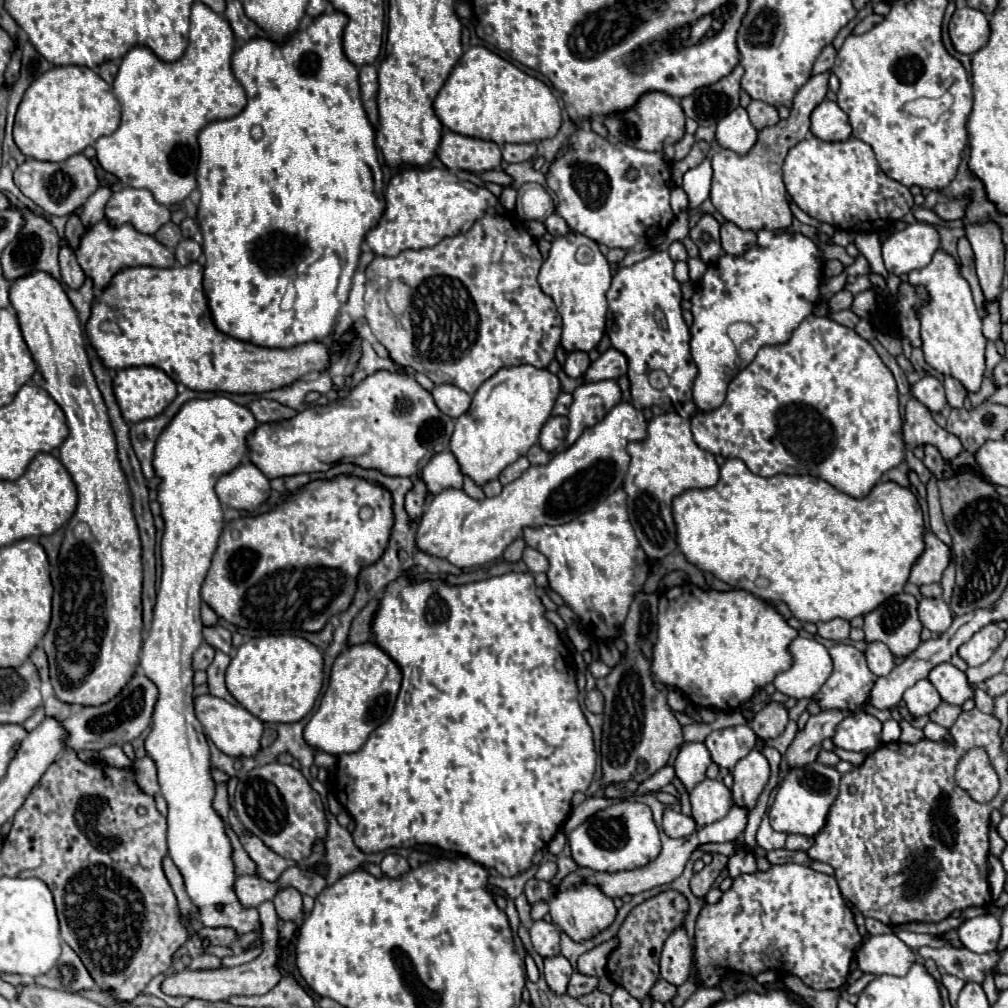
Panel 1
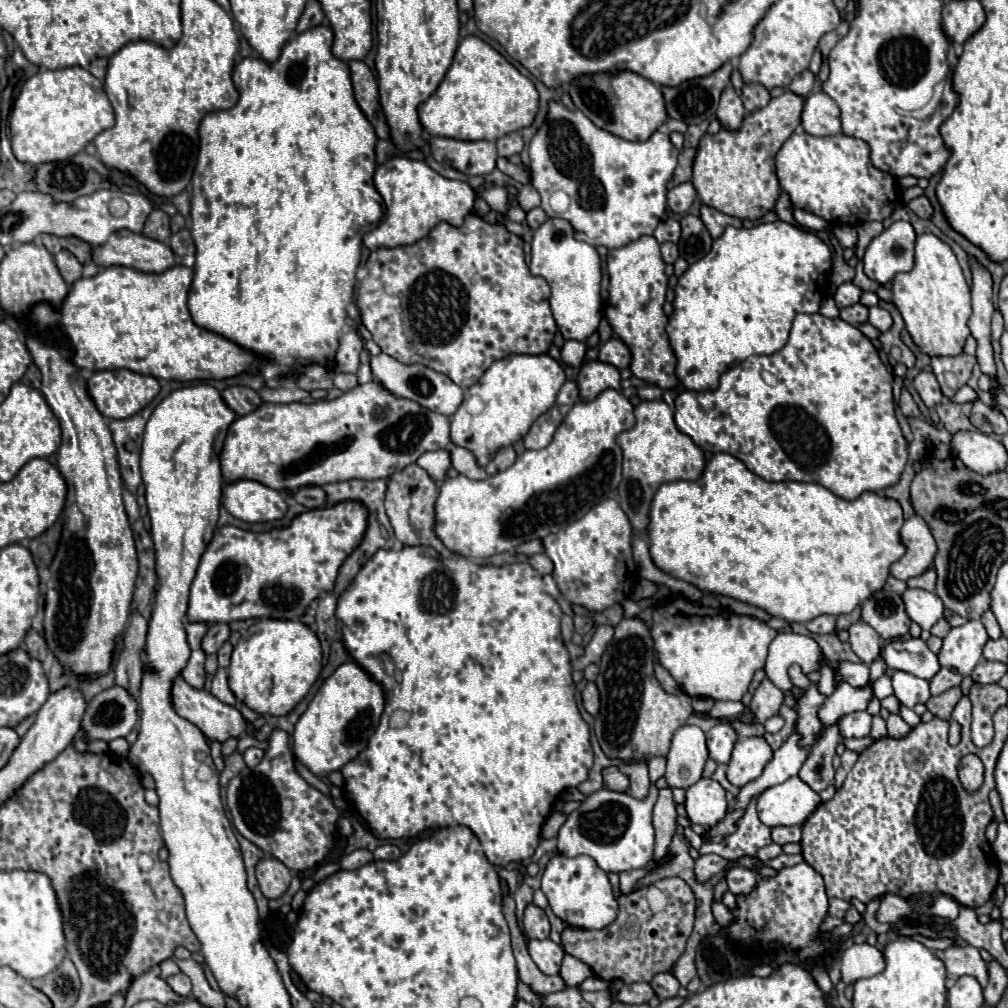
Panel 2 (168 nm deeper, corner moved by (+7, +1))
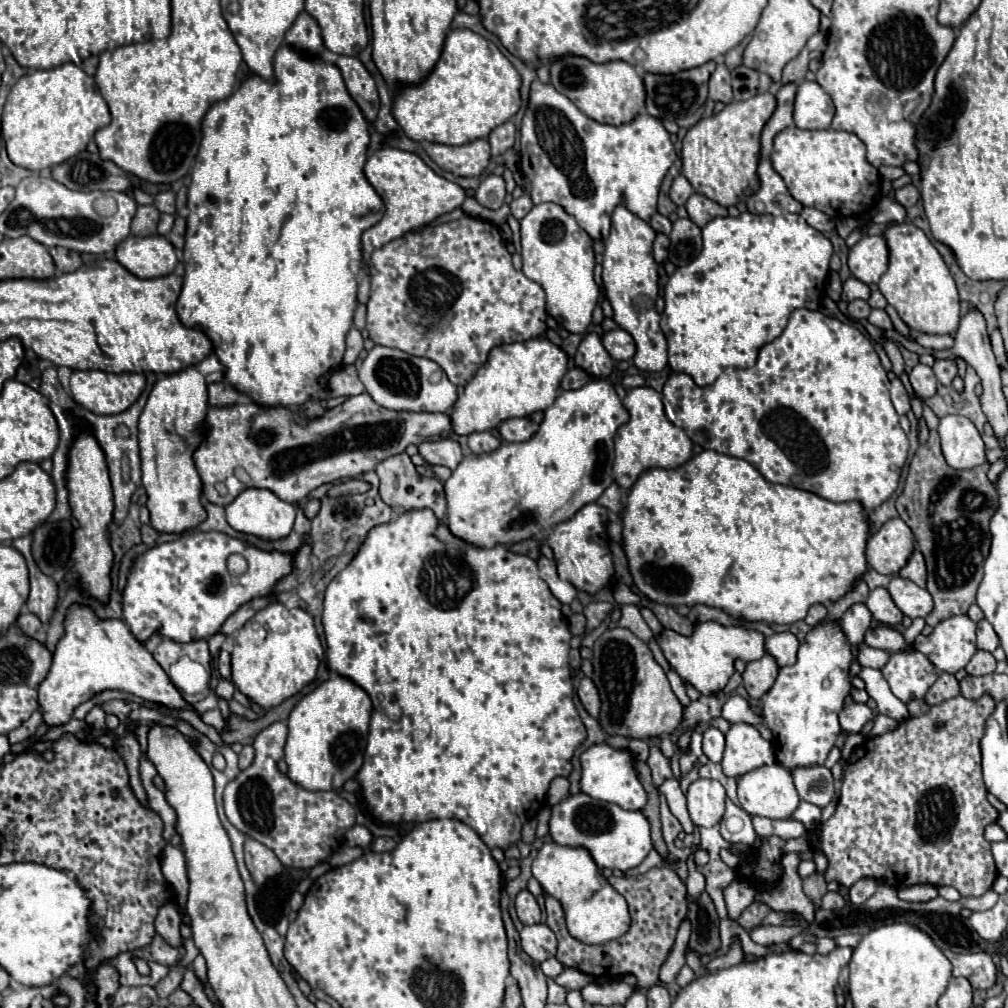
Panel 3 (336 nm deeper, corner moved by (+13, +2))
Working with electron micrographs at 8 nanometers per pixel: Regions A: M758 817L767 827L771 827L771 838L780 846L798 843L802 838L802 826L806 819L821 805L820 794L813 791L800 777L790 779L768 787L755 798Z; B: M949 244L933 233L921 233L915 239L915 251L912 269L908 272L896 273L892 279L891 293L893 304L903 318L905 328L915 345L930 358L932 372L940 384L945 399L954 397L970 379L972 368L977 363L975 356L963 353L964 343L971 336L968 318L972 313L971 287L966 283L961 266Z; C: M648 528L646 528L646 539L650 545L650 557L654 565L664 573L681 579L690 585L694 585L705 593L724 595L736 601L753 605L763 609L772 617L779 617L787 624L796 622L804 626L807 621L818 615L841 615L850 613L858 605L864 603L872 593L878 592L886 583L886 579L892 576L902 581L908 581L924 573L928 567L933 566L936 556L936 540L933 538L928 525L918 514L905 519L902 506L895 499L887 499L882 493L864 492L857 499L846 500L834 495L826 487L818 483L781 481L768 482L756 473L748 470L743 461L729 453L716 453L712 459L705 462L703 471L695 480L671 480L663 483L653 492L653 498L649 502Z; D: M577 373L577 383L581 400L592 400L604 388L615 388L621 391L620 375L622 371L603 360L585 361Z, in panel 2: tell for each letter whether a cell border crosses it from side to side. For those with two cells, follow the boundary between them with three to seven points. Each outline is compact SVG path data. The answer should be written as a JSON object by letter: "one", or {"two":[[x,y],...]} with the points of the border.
{"A":{"two":[[801,826],[797,824],[776,825],[771,828]]},"B":{"two":[[962,353],[932,355],[929,357]]},"C":{"two":[[905,519],[897,533],[897,537],[904,547],[904,552],[888,568],[889,575]]},"D":"one"}

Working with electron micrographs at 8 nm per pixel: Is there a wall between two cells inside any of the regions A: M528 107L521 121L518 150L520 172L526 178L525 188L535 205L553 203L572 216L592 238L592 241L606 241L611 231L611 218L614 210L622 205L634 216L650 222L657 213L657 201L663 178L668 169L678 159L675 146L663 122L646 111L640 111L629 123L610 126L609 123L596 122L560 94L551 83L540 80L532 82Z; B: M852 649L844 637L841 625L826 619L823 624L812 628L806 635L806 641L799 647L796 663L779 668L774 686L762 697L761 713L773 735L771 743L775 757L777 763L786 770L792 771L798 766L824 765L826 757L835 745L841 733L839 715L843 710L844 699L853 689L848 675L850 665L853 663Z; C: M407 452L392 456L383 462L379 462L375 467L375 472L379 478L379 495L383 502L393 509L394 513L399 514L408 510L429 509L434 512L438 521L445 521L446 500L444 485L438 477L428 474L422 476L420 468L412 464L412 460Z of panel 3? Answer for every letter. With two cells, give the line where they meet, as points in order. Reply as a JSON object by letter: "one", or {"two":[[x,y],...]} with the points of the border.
{"A":"one","B":"one","C":"one"}

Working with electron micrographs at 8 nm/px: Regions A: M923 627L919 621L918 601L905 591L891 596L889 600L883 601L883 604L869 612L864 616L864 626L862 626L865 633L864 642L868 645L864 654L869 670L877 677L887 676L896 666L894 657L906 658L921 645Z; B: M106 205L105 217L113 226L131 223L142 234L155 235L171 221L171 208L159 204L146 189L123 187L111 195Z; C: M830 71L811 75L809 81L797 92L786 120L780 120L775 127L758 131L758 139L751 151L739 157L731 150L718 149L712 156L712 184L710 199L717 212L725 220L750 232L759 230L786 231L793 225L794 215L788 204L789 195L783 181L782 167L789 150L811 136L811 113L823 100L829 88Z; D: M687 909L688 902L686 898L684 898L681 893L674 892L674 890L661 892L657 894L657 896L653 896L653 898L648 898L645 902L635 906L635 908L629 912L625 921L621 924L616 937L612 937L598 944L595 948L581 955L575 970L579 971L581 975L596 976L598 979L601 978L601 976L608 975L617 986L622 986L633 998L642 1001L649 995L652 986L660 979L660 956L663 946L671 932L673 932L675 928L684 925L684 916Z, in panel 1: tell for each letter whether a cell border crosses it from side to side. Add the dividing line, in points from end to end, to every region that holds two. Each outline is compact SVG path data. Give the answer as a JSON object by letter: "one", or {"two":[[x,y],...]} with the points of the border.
{"A":{"two":[[867,644],[879,641],[894,656]]},"B":"one","C":"one","D":{"two":[[616,937],[618,944],[609,954],[606,963],[608,974]]}}

